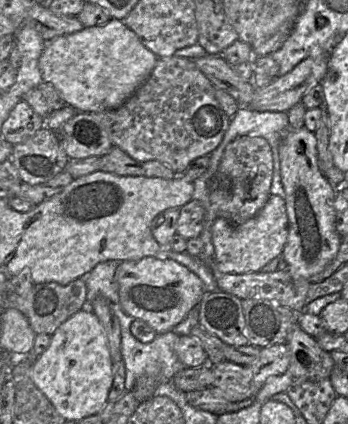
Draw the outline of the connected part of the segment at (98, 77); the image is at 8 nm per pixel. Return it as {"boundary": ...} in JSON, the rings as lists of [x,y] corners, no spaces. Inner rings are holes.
{"boundary":[[[112,18],[104,25],[45,41],[39,68],[43,82],[53,84],[77,112],[102,112],[126,102],[148,79],[157,60],[122,20]]]}

